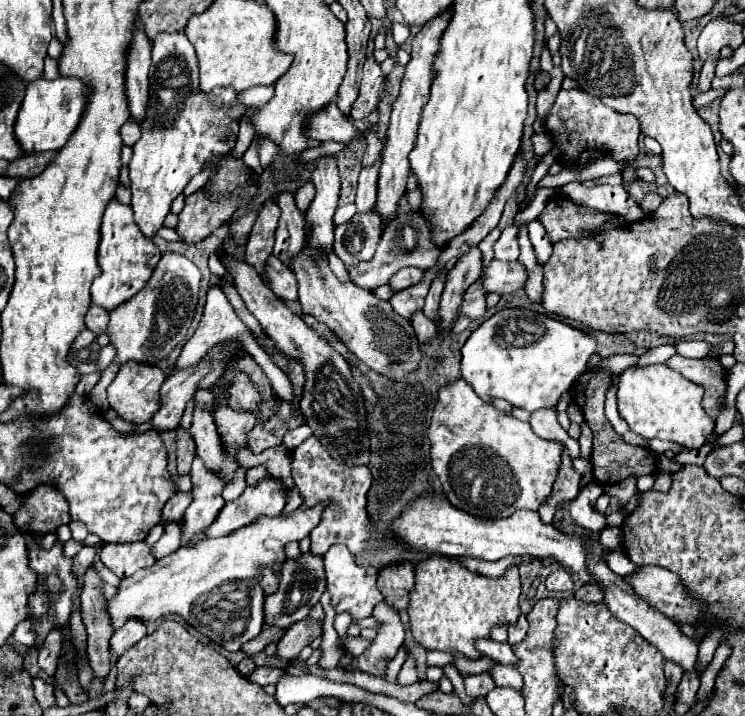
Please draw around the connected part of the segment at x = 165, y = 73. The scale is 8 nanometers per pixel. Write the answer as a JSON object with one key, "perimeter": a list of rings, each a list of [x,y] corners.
{"perimeter":[[[185,32],[159,34],[153,42],[151,64],[151,90],[145,122],[141,124],[141,140],[133,146],[133,158],[129,164],[131,176],[131,208],[135,222],[147,238],[163,226],[171,202],[183,192],[187,182],[205,168],[213,156],[227,154],[239,134],[239,120],[247,112],[247,106],[237,100],[235,90],[215,88],[213,92],[199,90],[199,64],[193,44],[185,38]]]}

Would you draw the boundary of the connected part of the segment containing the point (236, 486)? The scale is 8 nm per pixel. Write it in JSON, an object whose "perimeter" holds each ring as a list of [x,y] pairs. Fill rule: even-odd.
{"perimeter":[[[239,466],[239,474],[235,474],[235,482],[233,482],[233,484],[227,484],[227,488],[223,490],[223,498],[225,498],[227,502],[229,502],[229,500],[235,500],[235,498],[247,488],[245,472],[247,472],[247,468]]]}

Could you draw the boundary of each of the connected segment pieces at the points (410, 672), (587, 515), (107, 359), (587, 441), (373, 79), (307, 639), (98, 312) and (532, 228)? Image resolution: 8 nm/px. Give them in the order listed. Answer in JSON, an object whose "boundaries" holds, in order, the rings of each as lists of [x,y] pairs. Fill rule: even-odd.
{"boundaries":[[[[407,654],[407,660],[405,660],[405,664],[403,664],[403,668],[401,668],[399,676],[397,676],[397,684],[405,686],[405,684],[415,684],[415,682],[419,682],[419,674],[417,674],[417,668],[415,668],[415,660]]],[[[591,482],[585,490],[579,492],[579,496],[575,500],[569,502],[569,514],[571,518],[591,530],[591,532],[601,532],[607,526],[605,514],[595,510],[595,500],[603,494],[603,486],[599,486],[599,482]]],[[[112,344],[102,347],[98,358],[99,372],[105,370],[111,364],[114,357],[115,348]]],[[[587,422],[581,424],[581,438],[579,438],[579,444],[581,444],[581,458],[587,460],[587,456],[591,454],[591,440],[593,440],[593,434],[587,426]]],[[[369,56],[365,66],[363,66],[363,80],[361,80],[359,96],[353,102],[349,116],[353,120],[363,120],[373,110],[377,110],[377,104],[383,98],[383,90],[385,90],[385,78],[381,74],[381,68],[375,62],[375,58]]],[[[309,616],[303,618],[301,622],[297,622],[285,630],[283,638],[277,644],[277,658],[281,658],[281,660],[297,658],[299,652],[307,644],[311,644],[311,640],[315,640],[317,636],[321,636],[321,622],[317,622]]],[[[99,306],[89,308],[89,312],[85,316],[85,324],[95,336],[99,336],[99,334],[103,334],[107,330],[107,322],[109,322],[109,312],[107,310],[103,310]]],[[[533,220],[527,230],[529,230],[529,240],[531,240],[531,244],[533,244],[537,262],[543,266],[545,256],[551,256],[551,242],[549,242],[549,238],[547,238],[547,234],[545,234],[545,228],[541,226],[539,220]]]]}

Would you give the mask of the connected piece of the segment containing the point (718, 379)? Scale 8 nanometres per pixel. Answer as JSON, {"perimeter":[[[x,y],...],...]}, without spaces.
{"perimeter":[[[675,354],[665,364],[671,366],[671,370],[683,374],[687,380],[701,384],[705,388],[705,402],[703,402],[705,410],[719,412],[717,402],[725,394],[727,384],[725,384],[725,370],[717,360],[691,360]]]}

